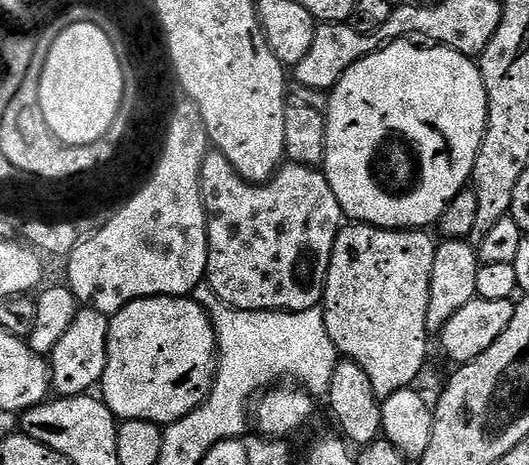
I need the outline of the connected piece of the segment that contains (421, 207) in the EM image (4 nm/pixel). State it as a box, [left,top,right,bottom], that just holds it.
[322,38,488,229]

